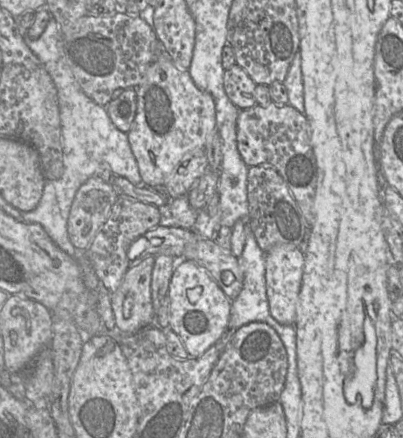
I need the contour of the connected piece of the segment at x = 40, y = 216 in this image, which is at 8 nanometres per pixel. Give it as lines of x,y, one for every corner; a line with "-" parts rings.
53,18
38,39
31,39
24,30
23,38
31,51
39,58
57,89
62,130
63,174
53,181
46,181
43,194
36,208
21,212
25,223
40,224
52,241
79,265
86,288
98,289
100,280
89,261
85,250
79,250
70,242
67,223
74,197
80,186
87,181
102,164
108,164
114,175
129,180
134,186
145,185
142,181
136,158
132,152
128,133
120,131
112,122
106,107
88,97
75,79
63,51
63,35

